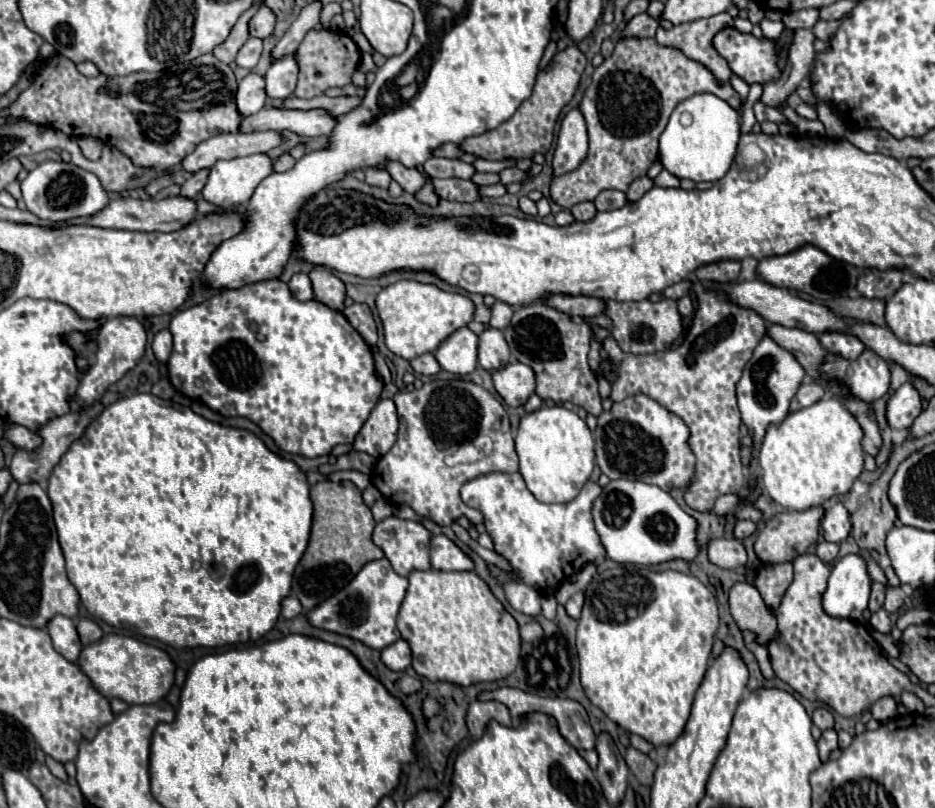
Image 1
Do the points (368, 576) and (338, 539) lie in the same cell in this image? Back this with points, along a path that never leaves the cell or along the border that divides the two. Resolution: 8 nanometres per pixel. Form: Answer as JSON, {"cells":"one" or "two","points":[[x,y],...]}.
{"cells":"two","points":[[320,604],[323,604],[324,600],[328,600],[330,596],[333,596],[336,592],[350,584],[354,576],[368,562],[385,557]]}

